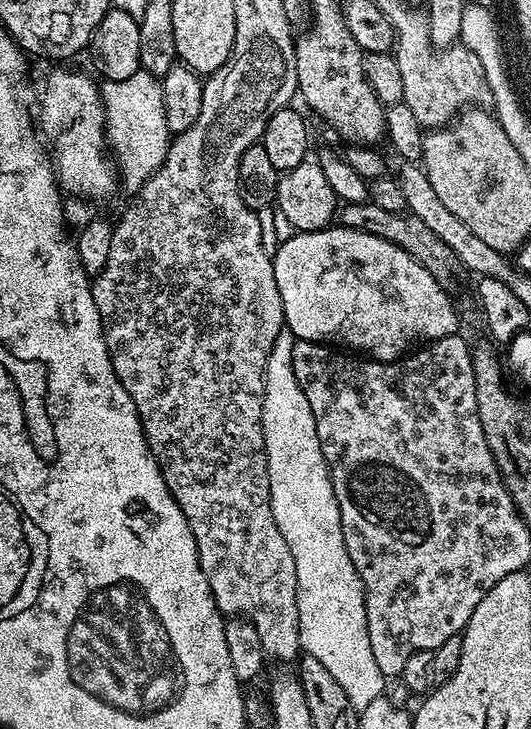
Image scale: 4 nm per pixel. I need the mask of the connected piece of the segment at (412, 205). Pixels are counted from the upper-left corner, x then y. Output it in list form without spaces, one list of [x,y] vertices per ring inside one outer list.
[[[401,161],[398,165],[397,183],[403,194],[403,200],[407,211],[424,222],[424,225],[432,230],[448,248],[453,252],[457,263],[462,264],[466,269],[474,272],[476,276],[490,276],[498,278],[503,284],[508,284],[512,270],[508,268],[505,255],[496,250],[490,249],[486,243],[477,240],[464,223],[459,222],[456,215],[451,214],[446,206],[439,201],[434,193],[433,186],[426,178],[423,169],[417,163]]]

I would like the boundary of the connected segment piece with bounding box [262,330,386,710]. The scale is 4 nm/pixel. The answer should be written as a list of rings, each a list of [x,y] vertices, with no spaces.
[[[285,330],[274,338],[270,358],[264,371],[264,405],[262,406],[262,426],[264,427],[264,449],[268,455],[268,473],[270,474],[270,502],[274,522],[294,554],[294,574],[296,575],[296,605],[298,606],[298,626],[300,627],[300,647],[307,655],[322,662],[327,672],[346,690],[348,701],[357,710],[364,709],[370,702],[383,697],[386,690],[386,677],[378,670],[374,654],[370,654],[370,634],[366,626],[366,602],[364,587],[350,554],[346,554],[346,542],[342,538],[342,518],[338,502],[334,498],[334,486],[318,442],[318,430],[314,422],[314,410],[294,378],[294,346],[297,339]]]

